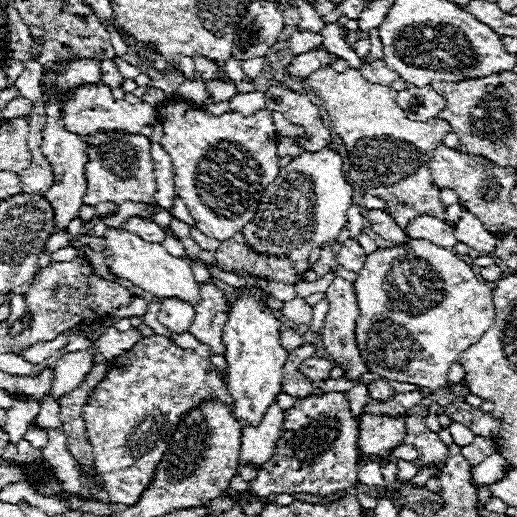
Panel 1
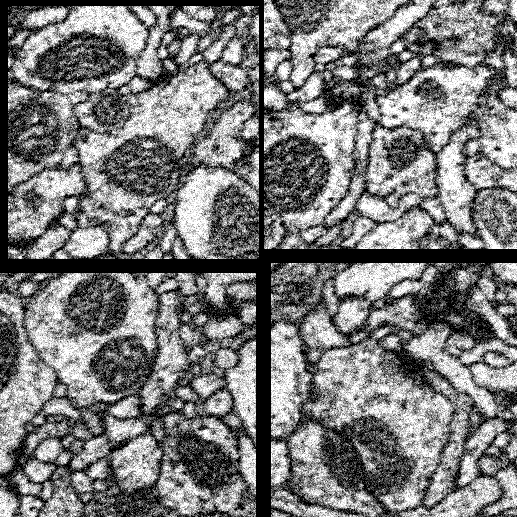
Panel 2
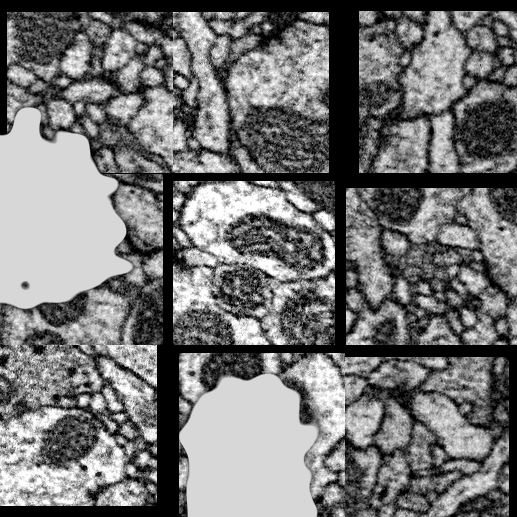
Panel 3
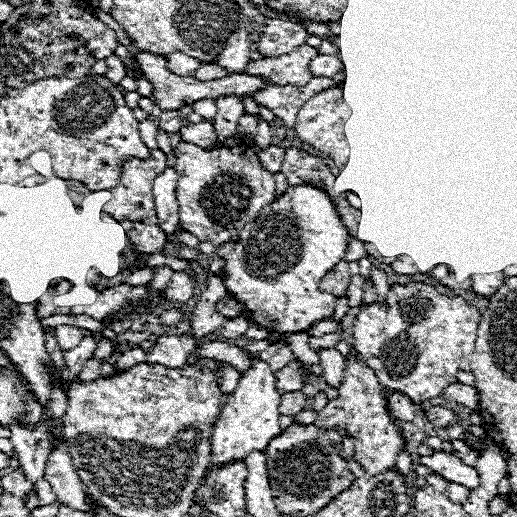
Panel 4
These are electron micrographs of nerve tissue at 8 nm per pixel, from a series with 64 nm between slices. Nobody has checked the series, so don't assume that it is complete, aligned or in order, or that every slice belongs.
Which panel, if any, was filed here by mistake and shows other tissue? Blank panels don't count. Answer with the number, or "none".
none

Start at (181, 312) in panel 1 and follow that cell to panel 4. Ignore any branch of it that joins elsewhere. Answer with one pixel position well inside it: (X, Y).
(180, 291)

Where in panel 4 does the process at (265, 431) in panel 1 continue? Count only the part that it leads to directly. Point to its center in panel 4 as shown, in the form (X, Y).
(259, 502)

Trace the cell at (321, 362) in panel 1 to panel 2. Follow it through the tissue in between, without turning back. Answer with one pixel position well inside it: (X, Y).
(203, 385)

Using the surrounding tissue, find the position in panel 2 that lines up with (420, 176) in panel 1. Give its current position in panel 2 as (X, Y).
(104, 182)

